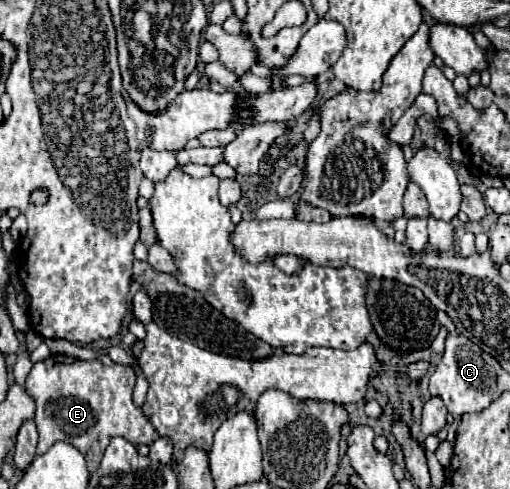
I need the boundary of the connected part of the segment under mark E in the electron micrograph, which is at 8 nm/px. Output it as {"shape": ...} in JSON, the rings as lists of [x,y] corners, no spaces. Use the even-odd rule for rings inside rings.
{"shape":[[[51,354],[47,360],[35,362],[27,376],[25,390],[33,396],[33,400],[37,404],[37,412],[35,412],[35,424],[37,424],[37,432],[39,432],[37,454],[39,456],[45,454],[47,448],[53,446],[53,442],[63,440],[83,452],[83,456],[87,458],[87,468],[89,468],[89,472],[93,472],[93,470],[97,470],[97,466],[103,458],[103,452],[109,446],[109,440],[115,436],[123,436],[125,440],[129,440],[135,446],[155,442],[159,438],[159,434],[155,432],[153,424],[143,414],[143,410],[133,402],[133,386],[135,386],[135,372],[131,366],[121,366],[121,364],[103,366],[101,362],[85,362],[85,360],[67,356],[67,354]]]}

